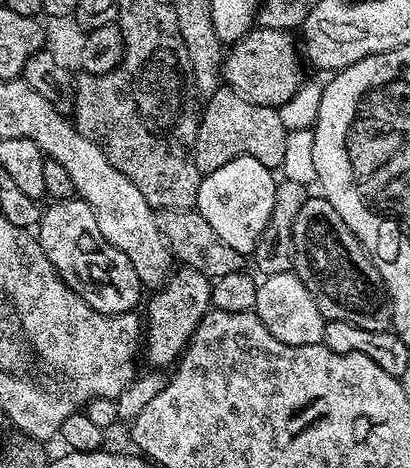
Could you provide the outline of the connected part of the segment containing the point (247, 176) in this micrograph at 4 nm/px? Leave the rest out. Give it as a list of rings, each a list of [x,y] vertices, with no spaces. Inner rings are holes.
[[[237,157],[203,176],[196,212],[212,226],[220,239],[224,239],[224,243],[228,243],[228,247],[250,255],[264,227],[268,227],[268,215],[272,215],[272,203],[276,203],[277,186],[275,170],[264,167],[260,159]]]

